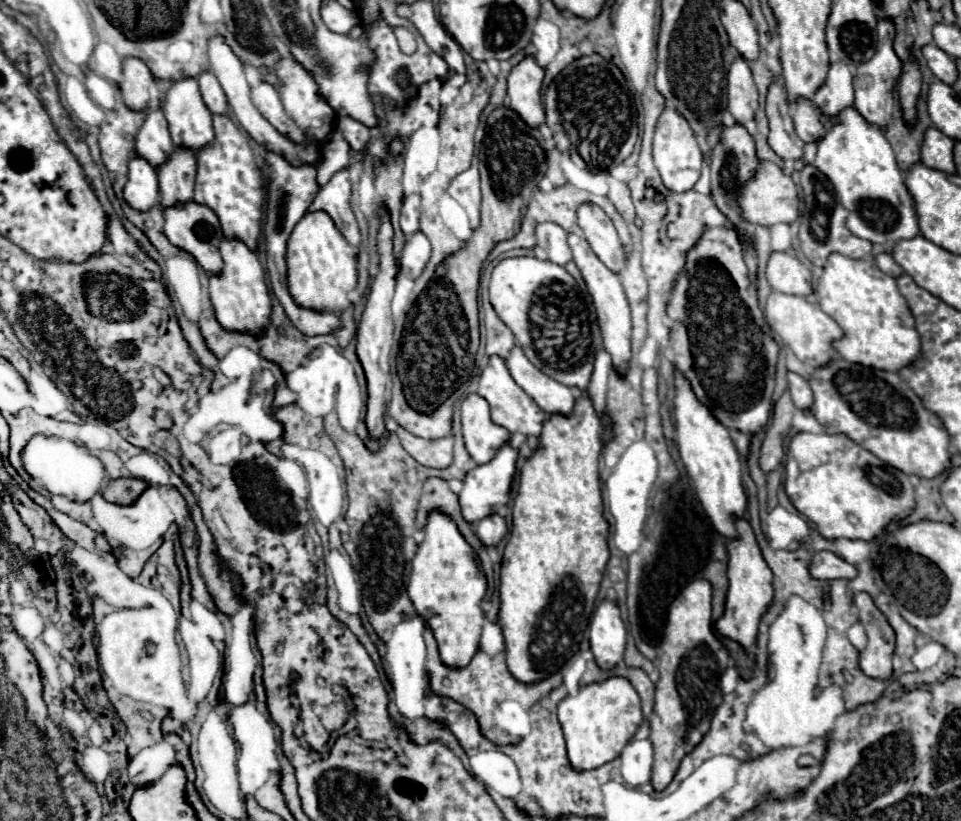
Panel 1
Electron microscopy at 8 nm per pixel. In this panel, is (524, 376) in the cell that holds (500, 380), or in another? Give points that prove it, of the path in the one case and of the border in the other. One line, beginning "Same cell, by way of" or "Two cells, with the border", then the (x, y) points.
Two cells, with the border (506, 360), (506, 365), (512, 379), (534, 399), (535, 404), (538, 404), (538, 407), (546, 415)

